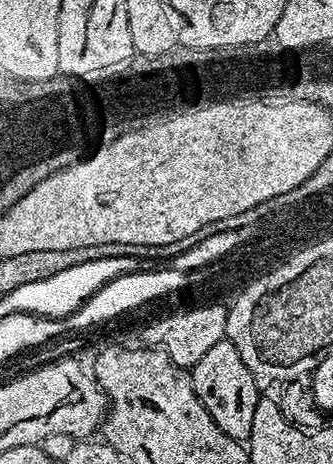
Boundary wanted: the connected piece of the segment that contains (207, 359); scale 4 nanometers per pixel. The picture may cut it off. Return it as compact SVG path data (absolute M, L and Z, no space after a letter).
M227 338L219 340L198 362L190 369L194 394L206 406L206 414L214 418L218 430L222 434L230 434L230 438L244 442L250 434L250 426L254 424L254 410L262 399L262 392L259 392L256 375L242 362L242 354L231 344Z

